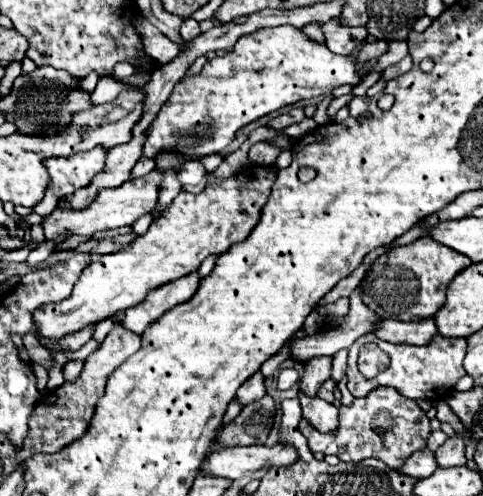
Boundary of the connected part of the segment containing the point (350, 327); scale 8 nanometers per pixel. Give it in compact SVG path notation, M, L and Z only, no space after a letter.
M361 284L351 292L351 310L345 318L337 320L329 330L321 330L313 336L293 340L291 358L293 360L311 360L313 356L333 356L335 352L349 348L359 336L373 332L381 318L361 302Z

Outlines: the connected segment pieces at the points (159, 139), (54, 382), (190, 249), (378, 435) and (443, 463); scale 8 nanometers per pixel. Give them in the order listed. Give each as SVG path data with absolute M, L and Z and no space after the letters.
M293 26L257 30L237 40L233 52L215 56L205 62L199 74L185 76L175 84L169 100L145 130L141 156L155 158L161 152L181 152L185 158L201 158L217 154L233 142L239 128L283 106L327 96L343 84L355 86L363 80L363 72L375 64L377 60L369 60L361 68L357 58L337 56Z
M60 351L51 352L54 360L54 364L50 370L48 370L49 380L47 383L47 388L49 391L56 390L64 382L64 377L60 375Z
M251 166L251 168L245 168L243 172L227 178L227 180L207 186L201 194L181 192L177 196L177 200L173 200L173 204L161 214L161 218L153 220L153 224L149 226L149 230L143 236L137 236L129 246L125 246L123 250L119 250L115 254L95 256L93 264L89 264L85 268L85 272L81 272L69 298L57 302L57 304L43 304L41 308L37 308L37 312L33 314L33 322L37 324L39 336L45 336L49 340L61 340L61 336L67 336L69 332L79 332L81 328L85 328L89 324L97 324L105 318L125 312L127 308L143 302L149 290L155 290L171 280L177 280L181 276L195 272L207 256L223 254L233 244L243 242L251 234L255 224L259 222L261 208L271 194L271 186L275 182L275 172L277 172L275 166L263 168L263 172L267 172L267 174L259 174L259 166Z
M377 388L365 398L357 398L351 408L339 408L339 428L333 434L321 434L305 420L299 422L301 434L307 438L311 452L335 454L343 462L361 462L365 458L377 458L389 468L399 470L405 460L427 446L431 424L427 414L417 402L401 396L393 388Z
M461 436L449 438L437 452L435 460L439 468L451 468L451 466L465 466L465 440Z

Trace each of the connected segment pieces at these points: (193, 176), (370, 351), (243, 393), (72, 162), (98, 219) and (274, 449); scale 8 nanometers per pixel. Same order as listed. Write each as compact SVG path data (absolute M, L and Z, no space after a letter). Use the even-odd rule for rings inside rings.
M187 160L185 164L181 164L181 168L177 168L177 178L181 180L181 184L199 184L205 174L207 170L199 160Z
M365 344L359 350L358 369L367 378L377 376L379 372L387 369L390 358L377 344Z
M255 372L239 390L237 390L237 398L241 404L249 404L253 400L259 400L261 396L265 396L265 378L261 372Z
M95 148L89 152L75 154L71 158L45 160L45 166L51 174L51 182L47 186L45 198L33 208L35 214L39 214L43 218L49 216L49 212L53 212L57 208L57 204L63 196L89 184L89 180L97 172L101 172L101 168L105 166L105 156L107 156L107 152L103 148Z
M153 168L147 176L135 180L135 182L129 180L119 188L101 190L97 200L85 210L61 210L61 208L57 208L43 224L45 238L51 240L51 238L55 238L59 234L65 234L65 232L91 236L91 234L95 234L99 230L111 230L111 228L119 228L119 226L129 226L139 216L153 212L153 208L157 204L157 188L159 186L161 186L161 172L157 172L157 168Z
M275 444L275 446L235 446L235 448L221 448L213 454L209 454L203 464L203 474L215 474L223 478L243 478L249 476L261 468L281 468L283 464L293 464L297 460L297 452L289 448L287 444Z

